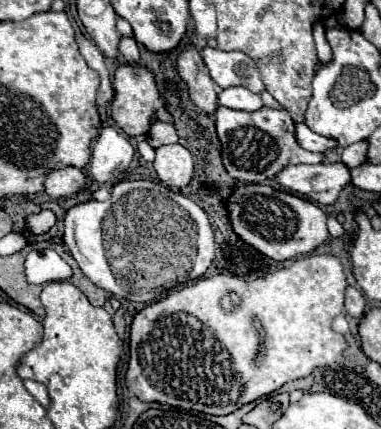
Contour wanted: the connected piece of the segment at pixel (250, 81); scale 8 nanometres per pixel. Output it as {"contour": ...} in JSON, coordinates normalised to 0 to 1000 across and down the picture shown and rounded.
{"contour":[[[538,112],[533,145],[549,163],[549,177],[580,205],[638,200],[669,219],[685,219],[696,210],[675,149],[638,121],[591,121],[575,112]]]}

